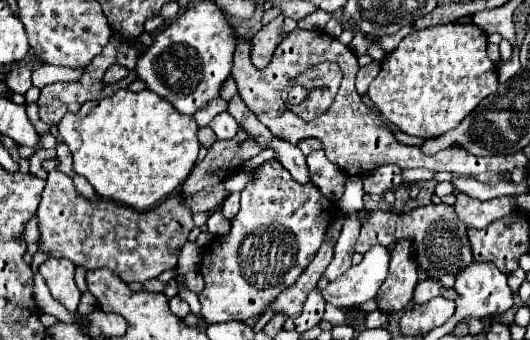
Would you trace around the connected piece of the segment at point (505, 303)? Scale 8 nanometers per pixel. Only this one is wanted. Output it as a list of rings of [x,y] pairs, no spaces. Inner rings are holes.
[[[473,262],[471,268],[467,268],[467,272],[459,272],[457,282],[455,282],[455,292],[459,294],[455,300],[457,310],[451,318],[455,324],[467,316],[485,318],[485,316],[505,314],[513,306],[513,292],[507,286],[507,276],[503,272],[499,272],[493,264],[475,264]]]

